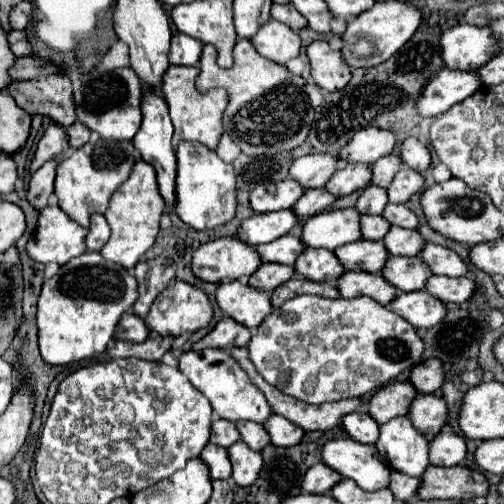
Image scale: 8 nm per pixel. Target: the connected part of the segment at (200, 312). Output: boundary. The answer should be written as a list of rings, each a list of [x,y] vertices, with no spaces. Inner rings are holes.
[[[176,280],[154,300],[144,322],[148,324],[150,336],[182,336],[186,332],[196,332],[208,326],[210,318],[212,318],[212,306],[208,296],[200,288],[194,288],[182,280]]]

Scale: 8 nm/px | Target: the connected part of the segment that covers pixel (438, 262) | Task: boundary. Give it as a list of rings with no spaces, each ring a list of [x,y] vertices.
[[[428,242],[420,256],[418,256],[424,264],[428,264],[428,268],[432,270],[432,274],[444,274],[444,276],[464,276],[468,272],[466,264],[462,262],[460,256],[456,256],[456,252],[444,248],[444,246],[438,246],[438,244],[432,244]]]

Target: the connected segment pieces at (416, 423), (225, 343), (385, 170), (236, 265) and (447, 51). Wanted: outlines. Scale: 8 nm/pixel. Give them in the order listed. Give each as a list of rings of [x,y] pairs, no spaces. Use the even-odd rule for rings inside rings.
[[[418,394],[416,400],[412,400],[412,410],[408,410],[412,426],[428,440],[436,436],[442,430],[442,426],[446,426],[446,416],[448,406],[438,394]]]
[[[222,316],[222,320],[202,338],[198,340],[192,348],[194,350],[204,350],[204,348],[228,348],[228,346],[246,346],[250,340],[252,332],[232,320],[230,316]]]
[[[396,154],[382,156],[380,160],[376,160],[376,164],[372,164],[372,178],[370,178],[370,184],[388,188],[388,184],[392,182],[392,178],[396,176],[396,172],[398,172],[400,168],[402,168],[400,156],[396,156]]]
[[[232,236],[202,244],[192,254],[192,272],[202,282],[226,282],[250,276],[260,266],[254,246],[242,244]]]
[[[458,24],[440,34],[442,60],[452,70],[474,72],[484,66],[496,52],[496,40],[488,26],[478,28],[470,24]]]

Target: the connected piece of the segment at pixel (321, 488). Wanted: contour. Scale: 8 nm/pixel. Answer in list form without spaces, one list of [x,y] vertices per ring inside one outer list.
[[[314,464],[308,468],[302,480],[302,490],[310,494],[330,494],[330,488],[340,480],[340,474],[328,468],[326,464]]]

